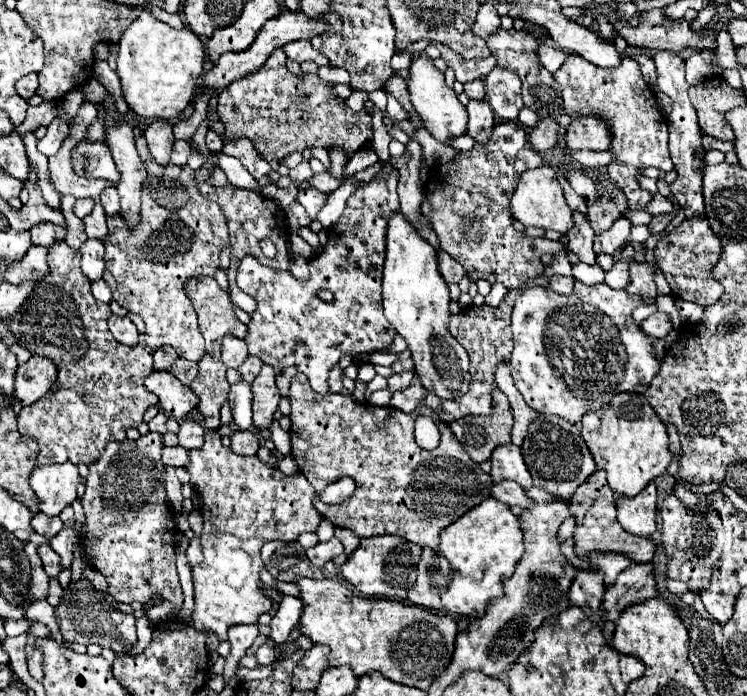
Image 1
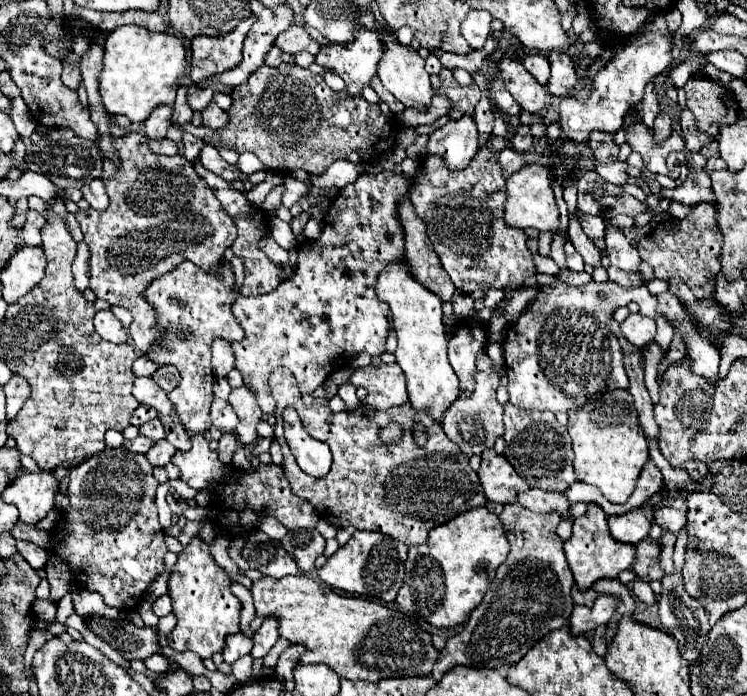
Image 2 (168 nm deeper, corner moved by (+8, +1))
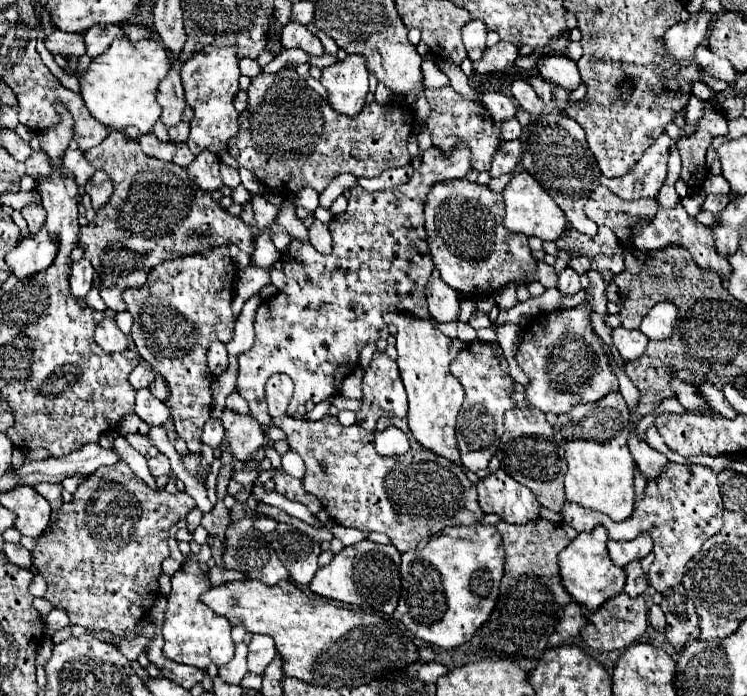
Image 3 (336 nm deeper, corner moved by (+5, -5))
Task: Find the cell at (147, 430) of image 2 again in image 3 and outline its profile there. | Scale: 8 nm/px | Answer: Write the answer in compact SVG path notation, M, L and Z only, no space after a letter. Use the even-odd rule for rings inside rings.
M125 435L125 439L129 441L129 445L135 449L135 451L139 451L145 459L151 459L151 457L155 457L159 451L151 445L151 441L149 441L149 437L147 435Z

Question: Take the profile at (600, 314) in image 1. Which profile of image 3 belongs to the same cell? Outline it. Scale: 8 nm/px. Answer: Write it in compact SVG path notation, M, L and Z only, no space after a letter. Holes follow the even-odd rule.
M579 305L575 309L553 311L545 317L533 319L529 327L525 327L523 343L517 351L517 363L531 379L525 389L531 407L559 415L571 411L579 403L595 403L619 389L617 377L599 345L599 337L593 333L589 313L589 305Z

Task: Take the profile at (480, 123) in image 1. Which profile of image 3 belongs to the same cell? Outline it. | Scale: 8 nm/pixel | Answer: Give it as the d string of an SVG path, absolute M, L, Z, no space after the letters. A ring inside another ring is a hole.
M465 143L453 149L451 157L445 157L439 149L431 147L423 153L421 167L413 173L407 185L383 189L383 191L365 191L355 185L349 195L349 207L343 215L335 215L329 223L329 231L333 235L333 251L329 255L319 255L311 249L309 241L291 239L289 247L281 253L283 273L287 277L287 285L269 301L263 301L255 315L255 343L249 351L239 355L239 393L249 403L251 415L259 421L259 425L271 423L267 405L265 405L265 383L273 373L291 375L295 385L295 405L303 405L305 401L321 403L341 391L343 379L357 367L359 353L367 341L387 339L389 331L381 319L383 311L409 311L417 317L429 317L425 305L425 285L435 269L425 223L423 223L423 207L425 197L437 181L463 179L471 169L471 155Z

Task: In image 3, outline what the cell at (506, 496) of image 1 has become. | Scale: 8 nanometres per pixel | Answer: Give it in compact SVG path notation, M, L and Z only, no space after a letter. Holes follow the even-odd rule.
M667 463L663 473L647 481L643 501L637 503L629 519L615 522L603 513L585 509L581 505L565 503L561 517L565 523L577 531L593 531L597 525L603 525L609 539L631 541L641 533L649 533L653 539L653 563L649 567L649 583L655 591L665 591L673 585L679 585L685 573L687 561L701 549L701 545L721 531L723 525L723 499L717 485L717 473L705 465L677 465Z

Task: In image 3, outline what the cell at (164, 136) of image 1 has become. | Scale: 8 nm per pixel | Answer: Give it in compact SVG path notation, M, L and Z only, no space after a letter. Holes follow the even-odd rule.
M171 67L167 77L161 81L159 91L157 91L157 103L161 105L161 121L167 127L173 127L181 121L183 109L185 109L185 99L183 99L183 85L177 67Z

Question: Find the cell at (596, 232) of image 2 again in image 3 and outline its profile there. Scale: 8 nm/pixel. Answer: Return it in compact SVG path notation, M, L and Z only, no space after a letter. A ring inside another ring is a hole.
M549 113L531 117L531 123L523 129L519 141L523 145L523 169L531 173L551 199L567 213L567 219L575 229L593 237L597 233L597 225L585 215L583 207L589 193L597 189L601 171L597 169L597 161L593 161L593 153L589 153L585 131L577 125L577 121L563 117L561 113Z

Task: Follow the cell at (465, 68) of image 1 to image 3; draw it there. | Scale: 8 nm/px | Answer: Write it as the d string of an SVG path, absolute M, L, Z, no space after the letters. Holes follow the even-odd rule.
M499 41L497 45L485 49L483 57L479 61L473 61L473 71L489 75L493 71L505 71L509 65L513 65L513 61L519 55L519 47L517 45L509 45Z

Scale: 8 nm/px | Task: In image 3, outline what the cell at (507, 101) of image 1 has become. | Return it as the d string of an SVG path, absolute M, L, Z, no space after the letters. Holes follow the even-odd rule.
M509 119L501 125L501 139L509 141L509 139L519 139L521 135L521 125L517 119Z

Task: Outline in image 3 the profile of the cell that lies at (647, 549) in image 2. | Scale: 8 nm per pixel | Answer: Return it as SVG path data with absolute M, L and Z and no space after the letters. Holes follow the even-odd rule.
M631 561L627 567L625 567L625 593L629 597L637 597L637 595L643 595L643 591L647 589L647 577L641 569L641 563L639 561Z

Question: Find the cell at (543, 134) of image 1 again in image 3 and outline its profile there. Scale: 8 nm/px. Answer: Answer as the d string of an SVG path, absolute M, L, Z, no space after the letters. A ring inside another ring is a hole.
M507 141L493 155L493 163L491 163L489 175L491 177L499 177L503 173L513 173L513 169L519 163L519 159L521 159L521 143L519 141Z

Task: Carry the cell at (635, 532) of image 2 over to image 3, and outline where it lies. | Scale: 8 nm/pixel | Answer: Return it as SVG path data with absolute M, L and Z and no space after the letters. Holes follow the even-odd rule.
M639 535L631 541L609 541L607 543L609 557L619 567L625 567L629 561L641 561L643 557L651 553L651 547L653 547L653 541L649 535Z

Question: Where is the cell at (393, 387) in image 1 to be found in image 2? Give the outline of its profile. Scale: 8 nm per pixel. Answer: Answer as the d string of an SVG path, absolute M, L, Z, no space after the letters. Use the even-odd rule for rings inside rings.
M396 363L380 365L380 367L372 367L372 365L360 367L352 373L350 383L366 387L368 389L366 405L378 411L386 411L394 405L402 405L408 401L406 379Z

